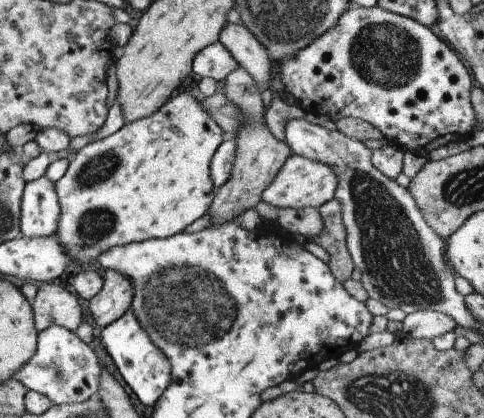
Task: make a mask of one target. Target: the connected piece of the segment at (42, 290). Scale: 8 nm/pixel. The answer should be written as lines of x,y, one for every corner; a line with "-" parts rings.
41,284
35,302
30,305
36,330
41,333
52,325
60,325
74,332
84,320
80,303
76,294
70,294
59,284

